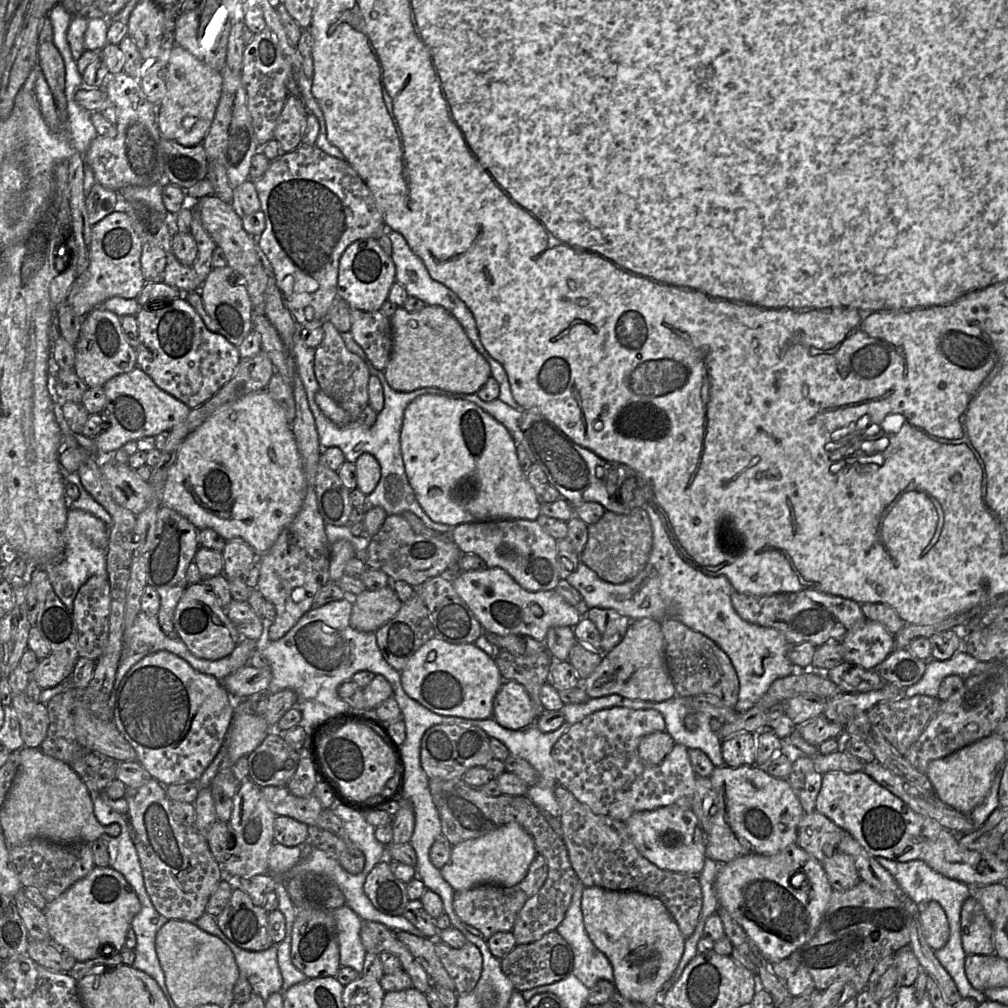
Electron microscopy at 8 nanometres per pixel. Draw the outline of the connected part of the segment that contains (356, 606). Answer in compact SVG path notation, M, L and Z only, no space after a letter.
M390 586L376 591L366 589L351 598L350 625L362 632L376 632L397 614L402 605Z

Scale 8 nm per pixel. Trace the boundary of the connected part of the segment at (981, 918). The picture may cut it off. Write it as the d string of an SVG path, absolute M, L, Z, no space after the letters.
M968 897L961 909L960 933L966 955L991 955L995 953L993 927L982 905Z

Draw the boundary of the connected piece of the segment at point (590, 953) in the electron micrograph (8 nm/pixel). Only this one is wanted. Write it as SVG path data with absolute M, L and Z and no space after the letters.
M579 881L564 919L558 925L556 931L572 949L574 957L572 974L588 989L591 989L599 980L614 983L614 974L610 961L593 944L586 932L581 910L584 887L584 884Z

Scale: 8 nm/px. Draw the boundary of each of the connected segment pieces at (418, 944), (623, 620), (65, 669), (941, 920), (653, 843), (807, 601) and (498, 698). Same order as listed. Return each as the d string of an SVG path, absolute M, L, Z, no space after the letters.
M395 931L395 933L397 938L407 946L414 958L427 972L431 984L438 984L455 991L454 981L441 963L432 940L405 931Z
M590 608L586 615L601 634L601 652L608 653L624 638L631 619L613 609Z
M51 653L39 661L38 666L31 674L41 689L48 689L70 679L75 661L62 654Z
M930 901L921 907L920 922L924 938L933 950L946 945L950 928L946 913L938 902Z
M677 805L633 813L626 821L628 834L637 850L658 868L698 876L706 859L705 833L693 811Z
M817 590L794 593L753 595L733 591L731 603L737 614L746 622L774 628L790 644L813 643L816 647L829 641L839 641L864 619L861 605L841 595Z
M503 679L493 700L493 716L503 728L519 730L534 725L536 716L525 688L514 680Z

